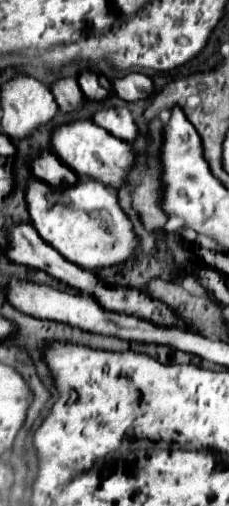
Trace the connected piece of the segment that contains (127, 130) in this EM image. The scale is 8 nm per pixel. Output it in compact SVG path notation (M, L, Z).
M121 107L121 109L101 109L99 113L95 113L95 119L93 119L99 127L103 127L105 131L113 133L117 139L121 141L129 141L133 143L137 139L137 125L131 117L131 111L127 107Z

